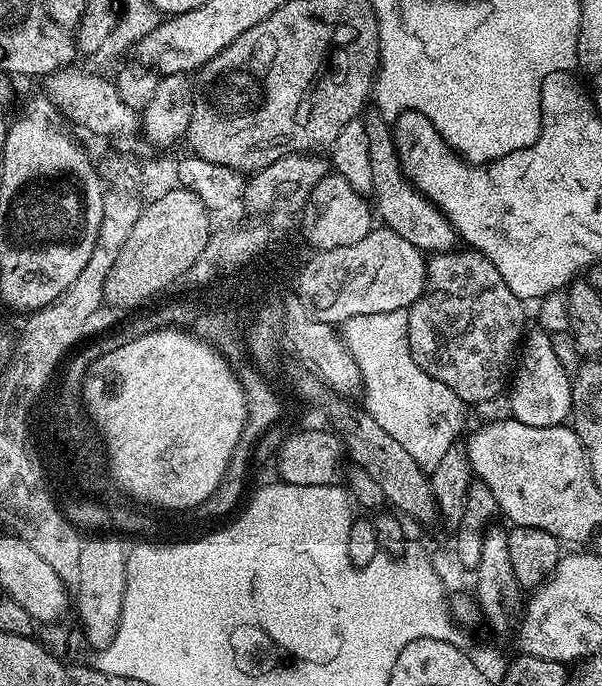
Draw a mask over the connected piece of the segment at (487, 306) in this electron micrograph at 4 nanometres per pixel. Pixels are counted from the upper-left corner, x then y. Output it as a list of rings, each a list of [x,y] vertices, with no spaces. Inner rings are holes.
[[[460,251],[427,257],[430,287],[407,309],[408,341],[414,362],[472,406],[488,402],[507,389],[526,332],[526,304],[502,282],[502,274],[481,252]]]

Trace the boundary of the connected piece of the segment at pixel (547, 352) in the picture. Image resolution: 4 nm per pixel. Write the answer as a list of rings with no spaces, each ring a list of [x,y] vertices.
[[[538,328],[534,330],[527,333],[510,386],[511,417],[526,426],[552,426],[565,423],[572,408],[572,378],[566,374],[562,364],[555,357],[551,335]]]

